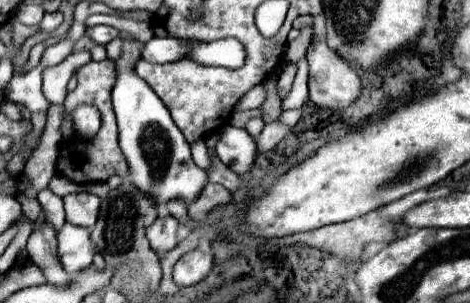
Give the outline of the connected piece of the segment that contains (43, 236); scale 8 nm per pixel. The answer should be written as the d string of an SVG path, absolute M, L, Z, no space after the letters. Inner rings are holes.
M41 223L41 227L35 233L31 233L27 241L27 257L41 269L49 285L67 287L67 283L73 281L73 277L61 267L57 255L57 237L51 225Z

